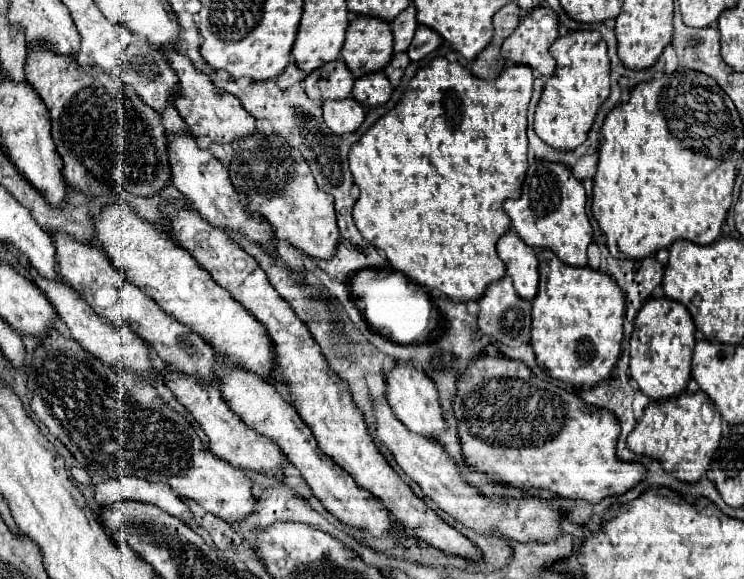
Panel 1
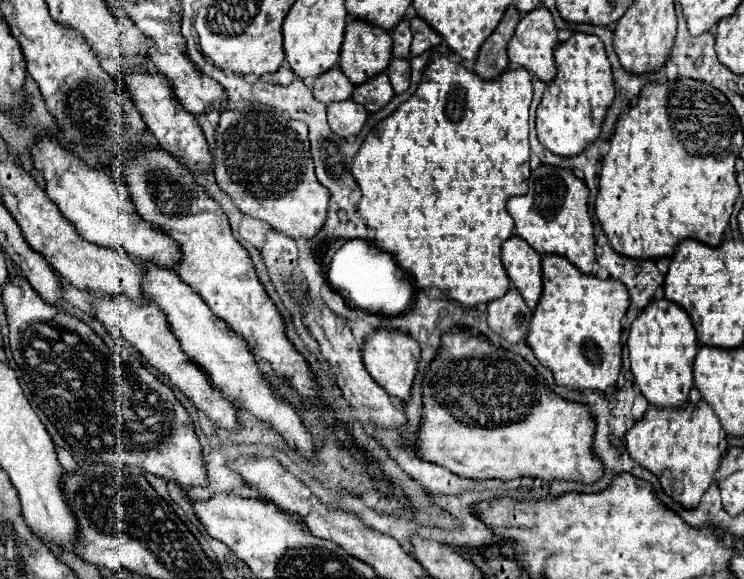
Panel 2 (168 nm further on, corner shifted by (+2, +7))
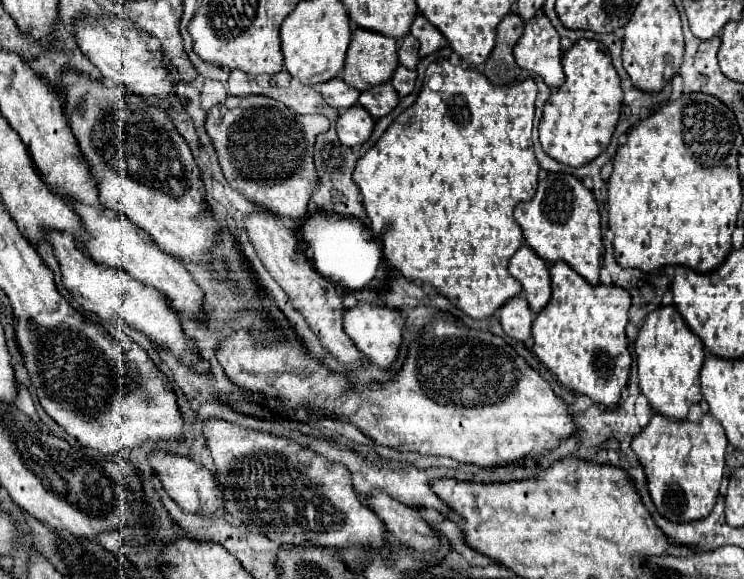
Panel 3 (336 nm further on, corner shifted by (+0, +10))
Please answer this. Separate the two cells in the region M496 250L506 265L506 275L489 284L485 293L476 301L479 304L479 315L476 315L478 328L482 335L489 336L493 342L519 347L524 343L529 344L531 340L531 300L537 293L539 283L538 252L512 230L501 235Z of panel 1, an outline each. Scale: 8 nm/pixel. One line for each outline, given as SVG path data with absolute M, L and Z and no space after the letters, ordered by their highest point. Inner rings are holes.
M509 230L497 241L498 257L506 265L506 275L511 278L515 292L525 300L532 300L538 290L538 252Z
M503 276L487 286L485 293L476 301L479 315L476 315L478 328L482 335L487 335L493 342L503 343L509 347L519 347L531 340L531 300L525 300L515 292L511 278Z

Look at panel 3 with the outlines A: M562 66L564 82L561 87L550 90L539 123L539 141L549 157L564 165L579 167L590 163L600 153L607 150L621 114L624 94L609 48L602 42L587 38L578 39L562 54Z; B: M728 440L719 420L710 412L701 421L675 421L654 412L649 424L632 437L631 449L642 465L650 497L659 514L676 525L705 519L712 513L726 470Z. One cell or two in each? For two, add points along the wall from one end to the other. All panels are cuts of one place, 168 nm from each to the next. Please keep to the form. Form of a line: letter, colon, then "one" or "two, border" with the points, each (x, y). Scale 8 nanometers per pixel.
A: one
B: one

